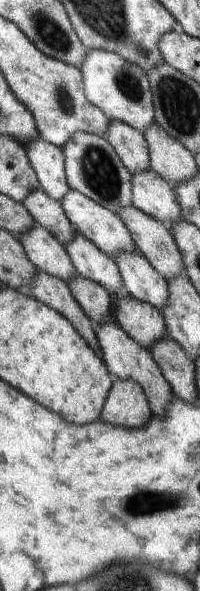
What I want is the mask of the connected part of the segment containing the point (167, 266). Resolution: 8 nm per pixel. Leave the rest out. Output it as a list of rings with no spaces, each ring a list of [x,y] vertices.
[[[133,205],[120,209],[118,214],[133,235],[137,251],[162,277],[174,279],[184,272],[180,249],[161,221],[142,213]]]

